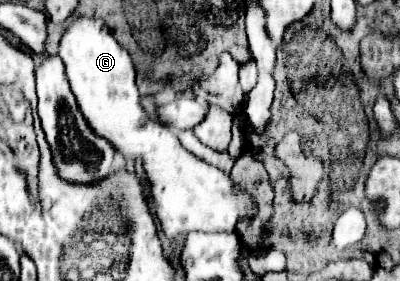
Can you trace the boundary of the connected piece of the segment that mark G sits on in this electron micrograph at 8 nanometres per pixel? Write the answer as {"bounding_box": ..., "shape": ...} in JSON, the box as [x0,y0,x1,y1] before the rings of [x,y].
{"bounding_box":[58,16,256,240],"shape":[[[86,16],[74,20],[62,36],[58,56],[64,62],[70,88],[92,132],[106,138],[126,160],[142,164],[154,212],[166,238],[180,240],[196,230],[236,232],[236,222],[240,218],[254,218],[256,206],[252,196],[236,188],[228,172],[196,158],[180,144],[176,134],[148,116],[140,104],[130,54],[114,40],[102,20]]]}

